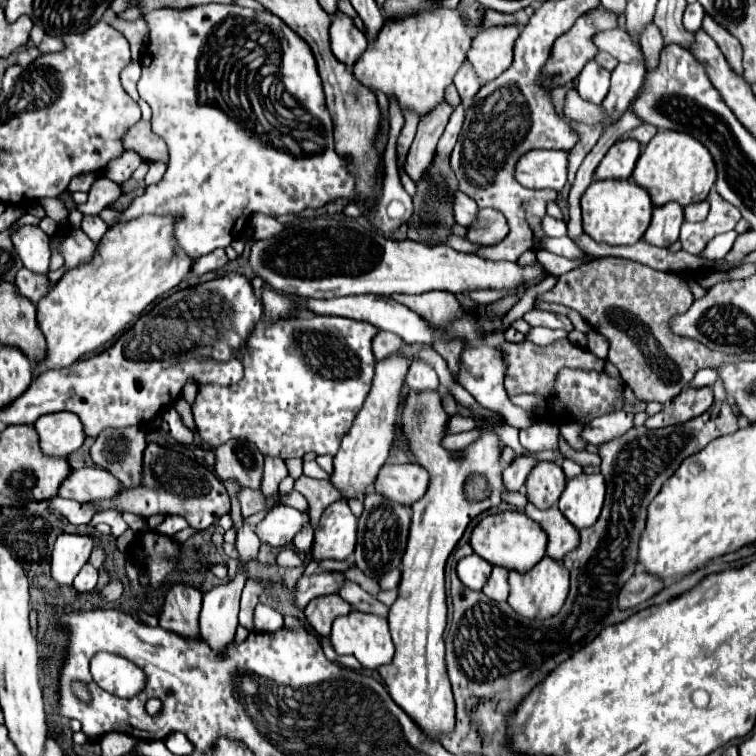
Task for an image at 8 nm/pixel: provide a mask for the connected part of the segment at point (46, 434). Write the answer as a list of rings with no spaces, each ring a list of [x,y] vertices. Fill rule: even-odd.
[[[47,413],[35,421],[43,453],[53,457],[67,457],[85,441],[81,419],[75,413]]]

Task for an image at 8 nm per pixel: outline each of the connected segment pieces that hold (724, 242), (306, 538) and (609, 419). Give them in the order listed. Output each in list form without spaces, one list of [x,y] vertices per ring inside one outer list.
[[[729,231],[725,235],[717,235],[717,239],[713,239],[709,243],[705,255],[701,255],[701,257],[705,257],[705,259],[723,259],[731,251],[735,239],[737,239],[737,233],[735,231]]]
[[[305,527],[305,531],[299,531],[297,537],[293,539],[293,545],[295,545],[295,551],[299,555],[309,553],[311,547],[313,547],[313,531],[311,531],[311,527]]]
[[[615,411],[615,413],[595,417],[591,423],[587,423],[581,431],[581,439],[587,445],[601,445],[607,439],[623,435],[631,427],[633,427],[633,413]]]

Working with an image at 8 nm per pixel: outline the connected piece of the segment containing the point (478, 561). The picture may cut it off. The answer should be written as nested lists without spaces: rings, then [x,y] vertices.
[[[469,555],[459,559],[457,563],[457,575],[461,579],[461,583],[469,589],[481,589],[485,585],[485,581],[491,575],[493,565],[489,565],[485,559],[481,559],[479,555]]]

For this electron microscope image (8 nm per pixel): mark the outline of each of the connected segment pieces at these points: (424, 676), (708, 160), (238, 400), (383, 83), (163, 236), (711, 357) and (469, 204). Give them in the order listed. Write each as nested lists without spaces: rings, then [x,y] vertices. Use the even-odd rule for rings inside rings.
[[[425,391],[425,395],[409,395],[403,409],[403,433],[409,439],[411,451],[421,467],[431,475],[431,485],[417,503],[411,505],[413,519],[409,529],[409,543],[401,563],[401,583],[395,603],[389,607],[389,629],[395,643],[395,657],[389,665],[381,665],[377,673],[385,681],[391,699],[417,723],[429,737],[439,739],[455,729],[455,703],[451,683],[445,669],[443,631],[447,623],[447,595],[445,595],[445,561],[465,527],[479,513],[501,503],[501,465],[499,439],[493,433],[483,433],[481,439],[463,449],[459,461],[441,447],[445,435],[447,415],[441,407],[439,391]],[[473,475],[483,475],[491,487],[491,495],[483,501],[469,501],[465,483]]]
[[[657,131],[649,145],[639,155],[639,161],[633,171],[633,179],[645,187],[651,195],[653,205],[665,205],[677,201],[683,207],[707,199],[717,177],[715,161],[707,147],[701,141],[693,139],[689,133],[681,131]]]
[[[311,313],[275,321],[257,321],[243,345],[243,379],[229,387],[215,387],[213,383],[199,387],[191,409],[201,443],[217,449],[229,439],[245,439],[255,443],[265,457],[279,459],[303,457],[305,453],[335,455],[369,393],[375,375],[375,357],[371,353],[371,339],[375,333],[377,329],[369,323],[345,317],[319,317]]]
[[[441,9],[409,19],[391,19],[385,21],[377,39],[369,43],[365,55],[353,65],[353,75],[369,91],[395,97],[401,111],[409,109],[423,119],[445,101],[445,89],[453,83],[469,45],[471,33],[463,25],[459,11]]]
[[[143,215],[141,219],[133,219],[133,223],[111,227],[101,239],[101,251],[97,251],[97,259],[93,259],[89,267],[77,267],[77,271],[67,271],[57,281],[57,285],[53,285],[51,291],[37,303],[37,323],[47,339],[47,353],[43,361],[33,367],[35,375],[45,369],[71,367],[83,355],[95,353],[105,343],[113,341],[119,333],[129,329],[139,319],[149,303],[179,285],[189,275],[191,265],[191,259],[185,259],[185,255],[177,255],[173,243],[173,219]]]
[[[601,257],[585,263],[561,275],[557,285],[539,295],[537,301],[561,303],[575,309],[593,327],[593,331],[607,337],[607,359],[619,369],[625,385],[635,393],[635,397],[645,403],[673,401],[699,369],[715,367],[717,363],[735,363],[749,357],[711,351],[693,339],[673,335],[667,327],[669,317],[685,313],[693,303],[693,295],[687,291],[683,275],[655,271],[631,259]]]
[[[455,191],[455,195],[453,195],[453,217],[459,225],[467,227],[469,223],[473,223],[477,211],[479,211],[479,207],[477,207],[477,203],[473,203],[473,199],[469,199],[461,191]]]

